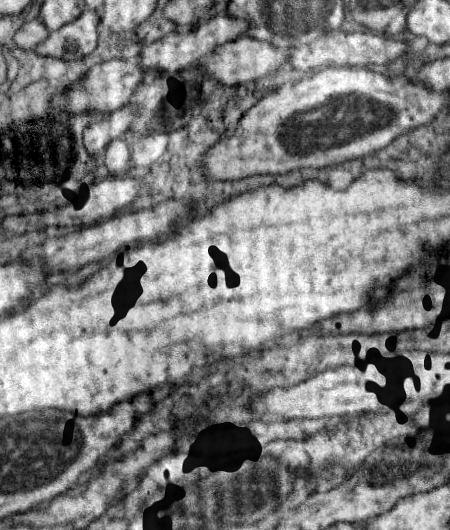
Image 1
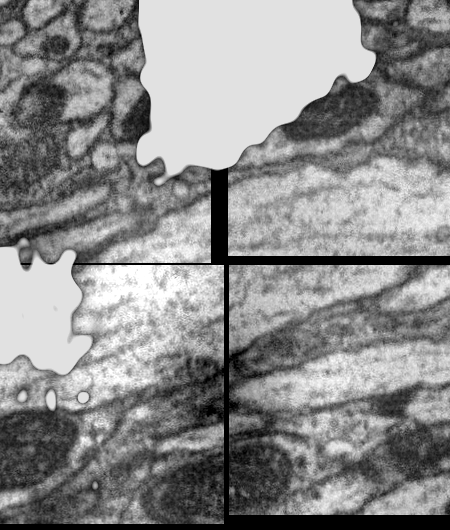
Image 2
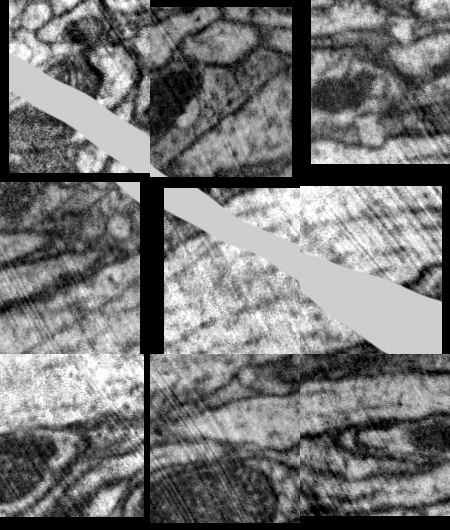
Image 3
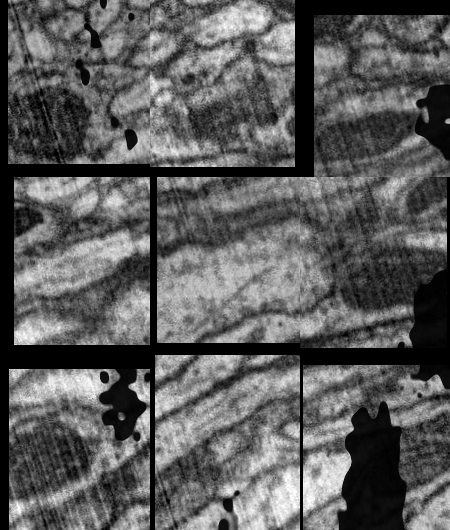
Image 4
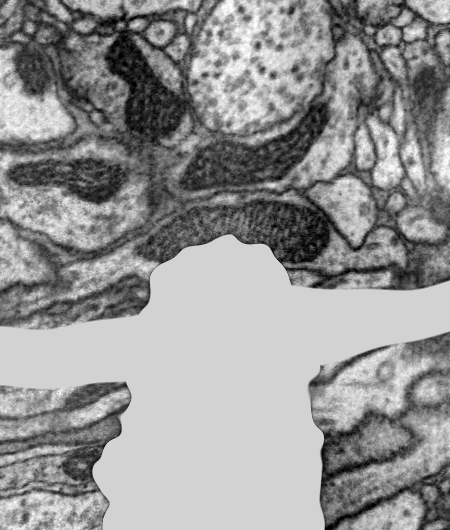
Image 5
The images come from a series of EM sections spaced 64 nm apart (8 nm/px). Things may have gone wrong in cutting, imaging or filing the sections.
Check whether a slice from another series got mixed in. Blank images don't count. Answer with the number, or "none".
5

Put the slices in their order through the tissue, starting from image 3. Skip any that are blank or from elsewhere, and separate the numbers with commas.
3, 2, 1, 4

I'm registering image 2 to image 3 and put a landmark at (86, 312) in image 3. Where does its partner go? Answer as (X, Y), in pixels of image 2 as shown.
(106, 280)

